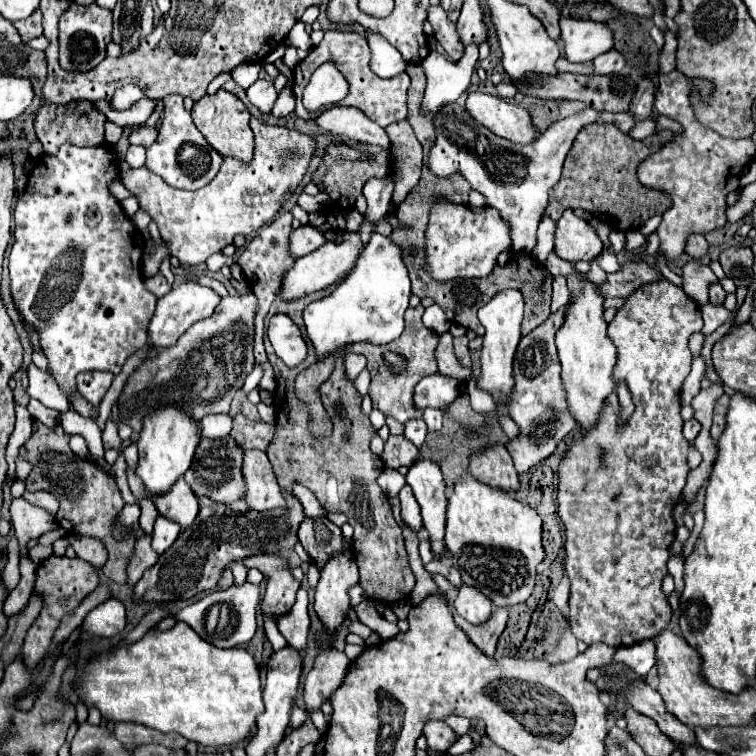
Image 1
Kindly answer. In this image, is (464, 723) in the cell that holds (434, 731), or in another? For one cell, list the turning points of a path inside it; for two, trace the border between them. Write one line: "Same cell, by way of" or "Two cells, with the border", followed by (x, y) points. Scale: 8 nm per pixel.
Two cells, with the border (444, 721), (459, 736), (461, 736)

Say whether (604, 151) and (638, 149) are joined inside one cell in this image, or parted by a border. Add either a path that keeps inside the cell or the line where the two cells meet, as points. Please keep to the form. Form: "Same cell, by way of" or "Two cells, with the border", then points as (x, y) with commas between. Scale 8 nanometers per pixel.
Same cell, by way of (621, 153)

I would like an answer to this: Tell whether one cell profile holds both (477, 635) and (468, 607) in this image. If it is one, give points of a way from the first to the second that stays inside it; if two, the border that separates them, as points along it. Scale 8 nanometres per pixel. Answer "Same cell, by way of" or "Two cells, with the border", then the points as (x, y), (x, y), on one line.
Two cells, with the border (452, 598), (453, 607), (458, 611), (458, 614), (473, 625), (484, 624), (485, 621), (488, 621), (492, 617), (495, 607)

